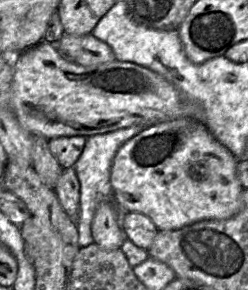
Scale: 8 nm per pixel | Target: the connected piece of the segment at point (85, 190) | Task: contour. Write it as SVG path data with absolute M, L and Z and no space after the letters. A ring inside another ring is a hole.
M131 126L86 138L84 149L73 166L80 183L80 210L76 226L78 229L78 242L81 247L94 243L91 234L91 224L98 205L102 201L112 200L110 170L116 152L125 142L140 133L143 128L141 126Z

